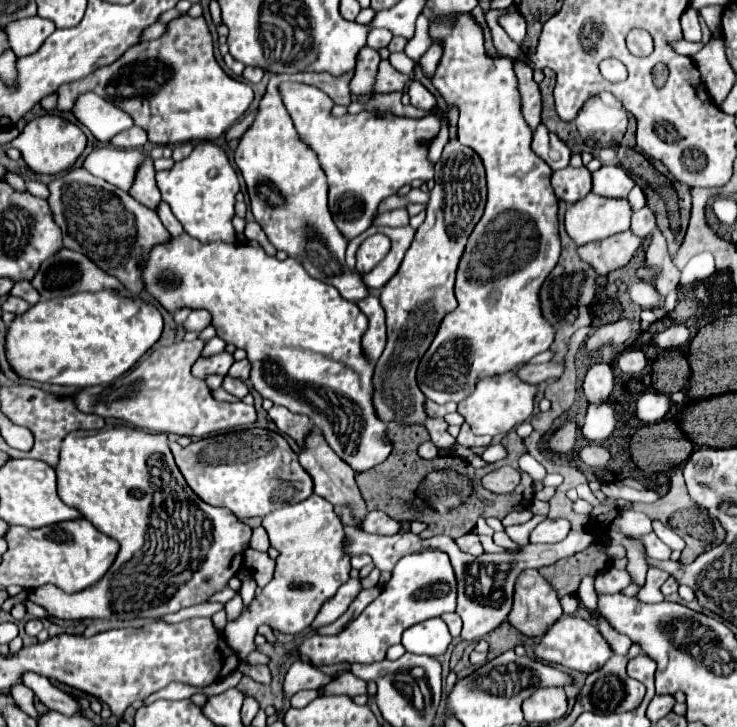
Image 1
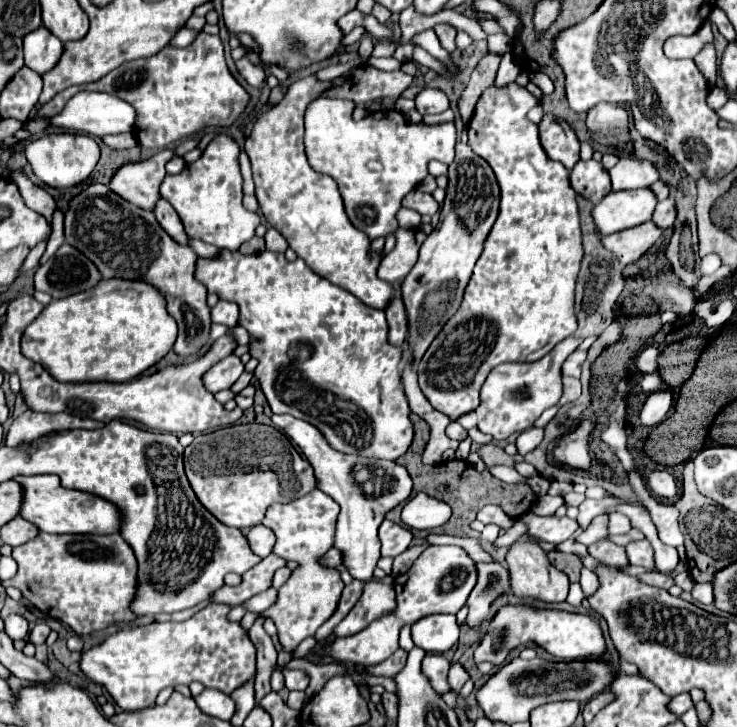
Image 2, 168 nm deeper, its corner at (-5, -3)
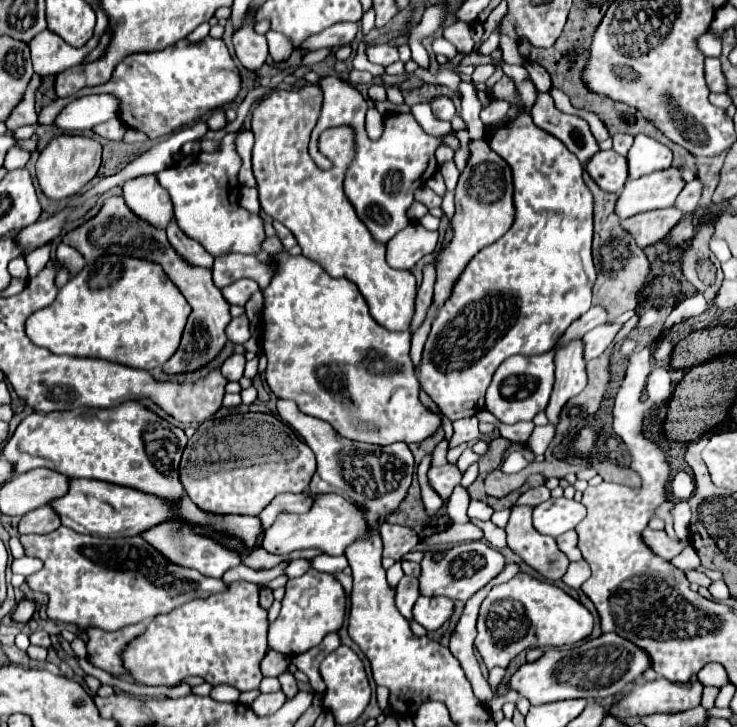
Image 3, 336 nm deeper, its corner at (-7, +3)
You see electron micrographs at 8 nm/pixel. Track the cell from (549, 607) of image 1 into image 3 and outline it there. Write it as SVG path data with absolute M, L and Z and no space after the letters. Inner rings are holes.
M512 505L506 525L508 547L518 553L532 569L550 581L562 579L568 569L568 557L558 549L556 539L542 535L532 525L530 505Z

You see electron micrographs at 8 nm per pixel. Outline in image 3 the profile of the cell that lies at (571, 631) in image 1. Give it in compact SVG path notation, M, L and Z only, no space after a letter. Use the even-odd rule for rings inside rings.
M518 573L508 583L494 585L482 601L478 613L478 637L474 645L488 669L506 669L510 661L526 649L562 647L586 639L592 633L592 625L594 617L590 611L564 589L526 573Z

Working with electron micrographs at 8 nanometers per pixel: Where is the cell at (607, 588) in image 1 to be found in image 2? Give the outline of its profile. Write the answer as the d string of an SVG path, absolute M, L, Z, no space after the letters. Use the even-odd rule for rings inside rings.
M642 573L642 575L638 575L638 579L646 585L658 587L658 589L670 589L674 585L674 581L662 573Z

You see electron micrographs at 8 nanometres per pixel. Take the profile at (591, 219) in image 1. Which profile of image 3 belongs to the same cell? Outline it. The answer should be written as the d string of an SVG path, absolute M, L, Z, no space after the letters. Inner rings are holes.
M668 167L640 179L628 179L616 203L616 215L628 219L636 213L672 207L684 185L686 181L678 167Z

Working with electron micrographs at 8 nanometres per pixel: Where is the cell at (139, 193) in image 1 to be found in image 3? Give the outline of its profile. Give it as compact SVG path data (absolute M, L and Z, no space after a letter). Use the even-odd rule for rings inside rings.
M172 221L166 229L168 233L168 241L170 245L176 249L176 253L188 261L190 265L196 265L196 267L204 267L204 269L210 269L212 263L214 263L214 257L208 257L208 253L204 251L204 247L200 247L196 241L192 241L190 237L186 237L184 233L180 233L176 221Z

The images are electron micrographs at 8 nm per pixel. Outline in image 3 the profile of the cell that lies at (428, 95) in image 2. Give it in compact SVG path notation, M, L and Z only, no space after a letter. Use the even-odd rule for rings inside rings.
M436 97L430 101L432 105L432 111L438 119L444 119L444 121L452 121L452 117L456 115L456 109L454 109L454 103L448 99L448 97Z

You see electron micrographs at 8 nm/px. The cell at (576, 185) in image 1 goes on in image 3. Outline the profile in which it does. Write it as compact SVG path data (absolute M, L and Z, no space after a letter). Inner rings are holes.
M598 151L586 165L590 177L604 191L620 191L628 179L628 161L616 151Z

